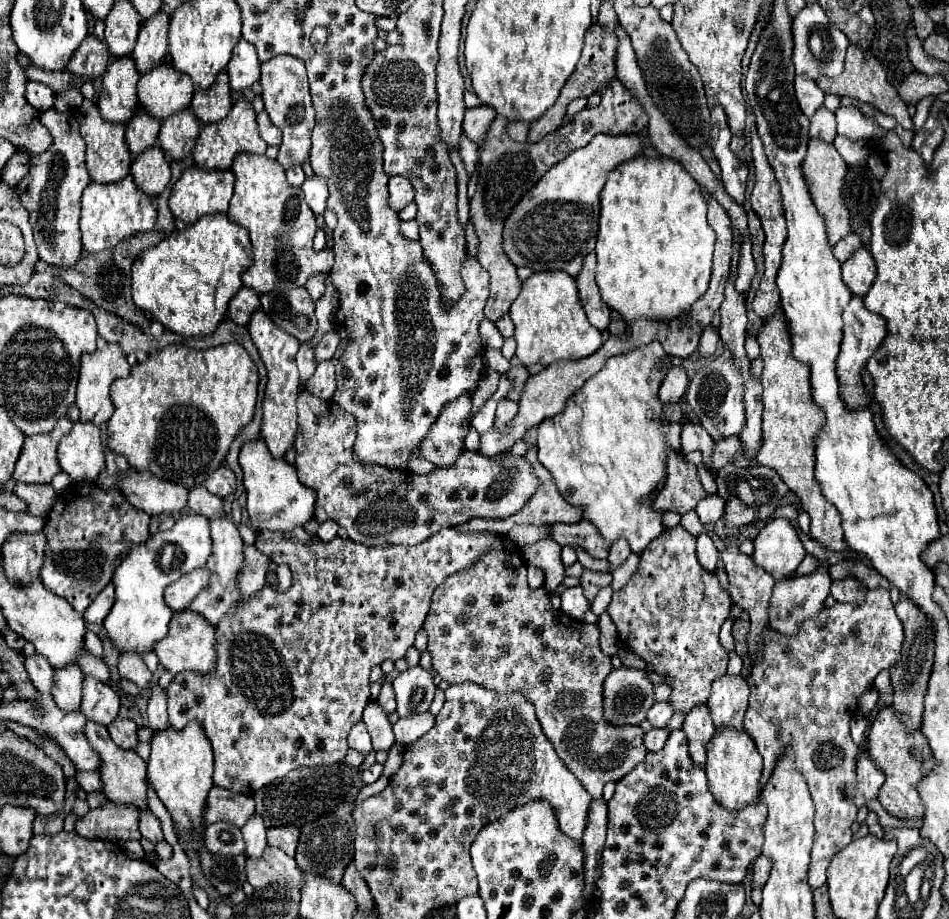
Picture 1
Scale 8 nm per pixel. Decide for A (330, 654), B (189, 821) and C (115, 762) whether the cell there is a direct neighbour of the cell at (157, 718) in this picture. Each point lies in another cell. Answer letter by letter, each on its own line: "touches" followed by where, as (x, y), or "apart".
A: touches (166, 708)
B: touches (161, 730)
C: apart

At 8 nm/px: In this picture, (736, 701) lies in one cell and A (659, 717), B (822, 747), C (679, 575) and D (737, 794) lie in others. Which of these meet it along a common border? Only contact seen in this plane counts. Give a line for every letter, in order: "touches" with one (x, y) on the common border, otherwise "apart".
A: apart
B: touches (748, 701)
C: touches (711, 684)
D: touches (730, 726)

